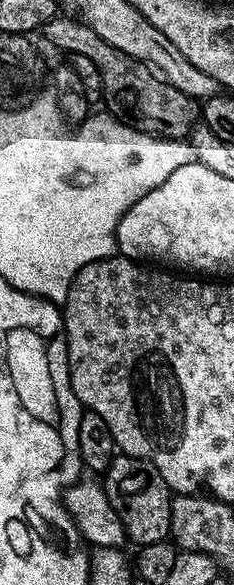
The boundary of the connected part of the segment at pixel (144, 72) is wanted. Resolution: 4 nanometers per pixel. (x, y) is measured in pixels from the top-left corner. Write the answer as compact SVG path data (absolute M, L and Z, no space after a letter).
M55 17L42 24L40 35L43 35L58 51L70 51L69 54L71 56L83 55L88 57L88 61L92 61L92 65L96 65L96 69L102 78L104 103L107 103L115 111L111 111L115 116L125 116L122 115L125 111L130 115L134 115L135 120L133 119L133 122L146 134L157 135L163 139L186 139L194 128L199 126L199 100L192 98L188 93L182 93L180 89L176 89L172 84L167 83L165 79L155 74L151 68L140 62L139 59L128 57L128 53L122 53L120 49L108 45L108 41L104 41L104 37L97 35L85 21L78 20L77 23L74 19Z

